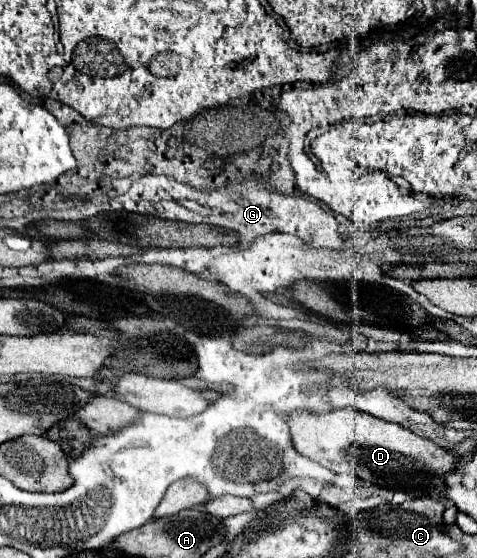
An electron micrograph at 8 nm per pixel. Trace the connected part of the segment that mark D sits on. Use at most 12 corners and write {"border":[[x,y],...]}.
{"border":[[355,408],[291,416],[337,474],[443,498],[455,454]]}

